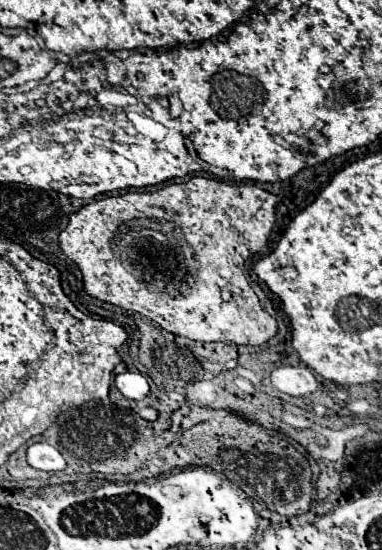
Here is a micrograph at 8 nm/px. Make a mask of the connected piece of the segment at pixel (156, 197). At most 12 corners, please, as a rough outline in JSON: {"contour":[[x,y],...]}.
{"contour":[[208,176],[84,204],[84,290],[176,336],[278,334],[244,274],[282,196]]}

